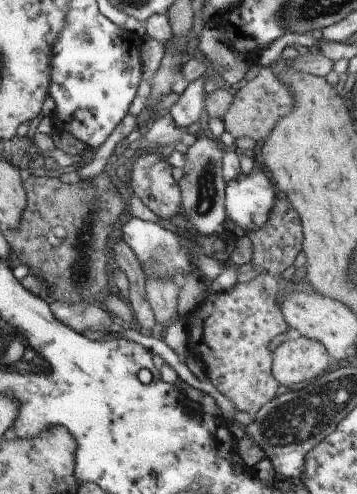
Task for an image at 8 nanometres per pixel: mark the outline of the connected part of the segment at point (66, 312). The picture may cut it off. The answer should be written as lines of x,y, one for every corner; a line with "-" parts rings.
55,300
49,303
49,308
59,322
81,334
87,331
106,333
114,323
114,315
100,304
95,306
87,301
68,303

